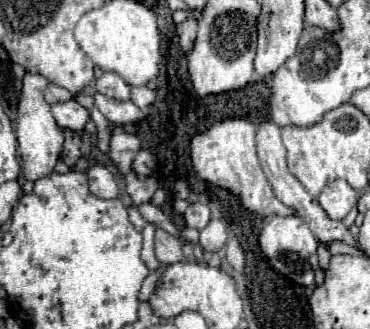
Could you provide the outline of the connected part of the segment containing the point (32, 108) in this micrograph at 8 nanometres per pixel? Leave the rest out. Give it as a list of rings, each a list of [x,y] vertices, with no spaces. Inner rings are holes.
[[[27,72],[23,78],[23,92],[21,92],[19,114],[17,114],[17,142],[19,142],[21,160],[23,160],[23,176],[27,180],[39,180],[51,174],[63,152],[63,130],[51,116],[49,104],[43,98],[43,90],[47,84],[49,80],[39,74]]]

